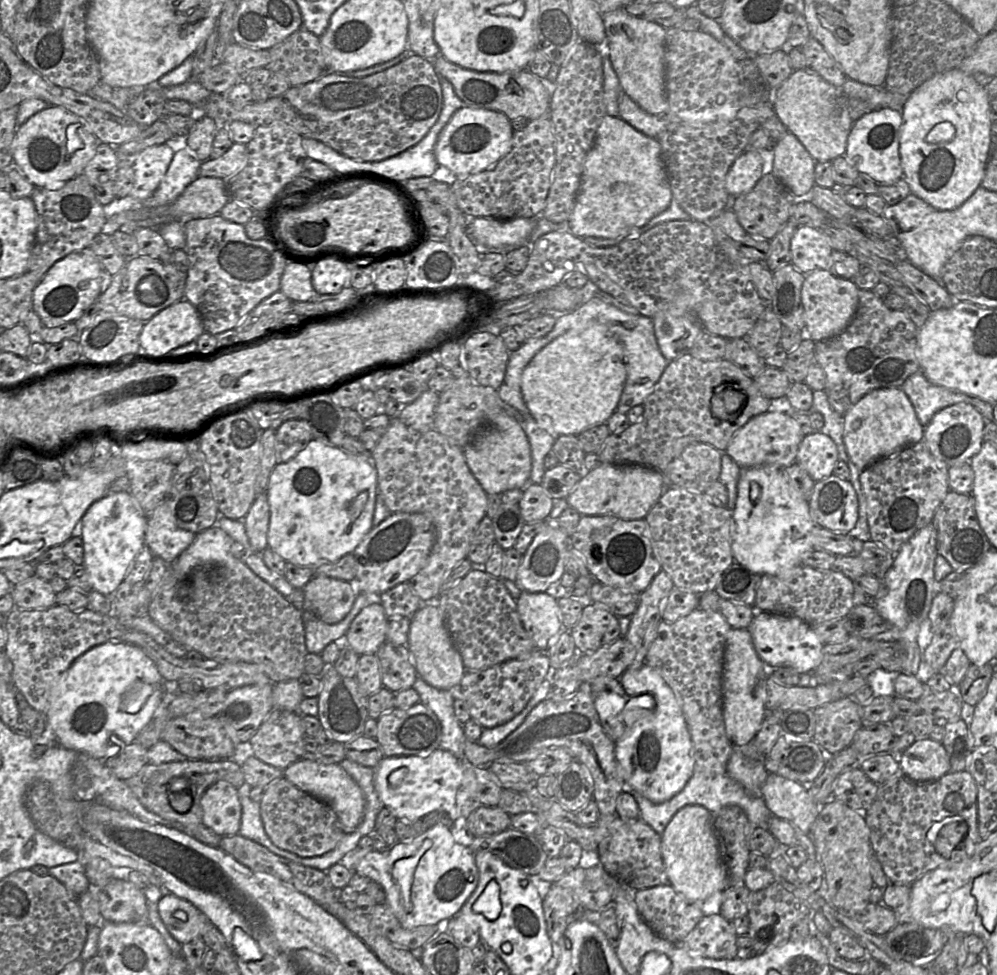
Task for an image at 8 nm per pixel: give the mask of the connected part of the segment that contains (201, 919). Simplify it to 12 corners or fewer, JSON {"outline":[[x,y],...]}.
{"outline":[[170,893],[157,902],[169,933],[181,944],[203,934],[209,918]]}

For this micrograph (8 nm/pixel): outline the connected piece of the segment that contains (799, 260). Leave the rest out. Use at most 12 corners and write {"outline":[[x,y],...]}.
{"outline":[[799,226],[791,263],[803,274],[829,270],[833,249],[821,230]]}

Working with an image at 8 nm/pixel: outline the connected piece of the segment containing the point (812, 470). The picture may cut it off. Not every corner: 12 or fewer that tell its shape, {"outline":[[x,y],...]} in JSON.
{"outline":[[805,435],[795,460],[815,482],[831,476],[835,442]]}

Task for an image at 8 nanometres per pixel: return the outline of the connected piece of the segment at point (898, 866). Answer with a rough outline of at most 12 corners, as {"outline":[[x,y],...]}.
{"outline":[[967,770],[917,782],[899,773],[864,814],[890,883],[909,884],[949,861],[932,824],[968,824],[981,841],[978,788]]}

